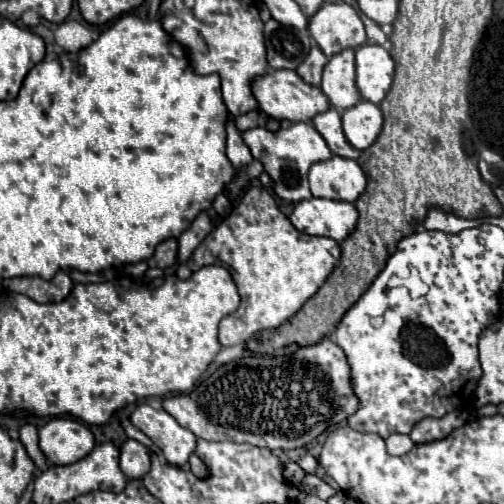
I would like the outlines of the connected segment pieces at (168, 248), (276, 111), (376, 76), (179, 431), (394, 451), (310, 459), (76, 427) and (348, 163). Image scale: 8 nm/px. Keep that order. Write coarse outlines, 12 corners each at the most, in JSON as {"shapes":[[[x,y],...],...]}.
{"shapes":[[[162,241],[154,253],[160,269],[172,267],[178,257],[178,241]],[[272,69],[252,85],[260,111],[292,123],[330,109],[296,71]],[[382,45],[356,49],[362,99],[380,103],[394,79]],[[140,403],[130,421],[176,467],[188,463],[196,435],[164,409]],[[408,435],[386,439],[390,455],[404,455],[414,447]],[[306,453],[298,465],[304,473],[314,475],[318,469],[318,459]],[[54,417],[38,429],[54,465],[70,465],[94,447],[76,419]],[[354,159],[310,167],[314,197],[354,203],[366,175]]]}

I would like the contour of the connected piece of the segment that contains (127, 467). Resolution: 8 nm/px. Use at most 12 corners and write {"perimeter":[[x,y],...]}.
{"perimeter":[[134,439],[120,447],[120,469],[140,479],[150,469],[148,449]]}

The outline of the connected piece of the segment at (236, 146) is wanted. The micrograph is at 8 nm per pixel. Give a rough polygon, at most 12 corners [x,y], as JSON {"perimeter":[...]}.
{"perimeter":[[234,121],[226,123],[228,159],[236,169],[254,161]]}

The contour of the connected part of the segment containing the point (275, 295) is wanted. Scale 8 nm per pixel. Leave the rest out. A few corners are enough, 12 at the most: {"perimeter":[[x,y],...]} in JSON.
{"perimeter":[[266,187],[176,275],[226,265],[242,297],[220,343],[288,321],[340,245],[294,229]]}

